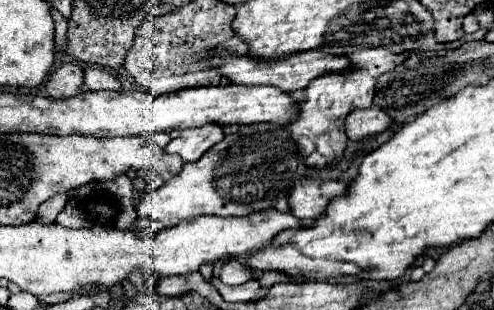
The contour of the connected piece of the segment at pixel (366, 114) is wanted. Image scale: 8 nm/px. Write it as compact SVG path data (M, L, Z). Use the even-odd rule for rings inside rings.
M375 104L371 108L367 108L367 110L353 110L347 116L347 122L345 122L347 136L353 142L375 138L377 134L389 130L391 126L393 126L391 118Z

